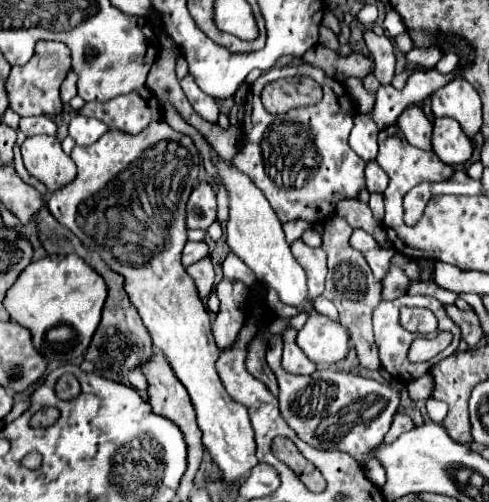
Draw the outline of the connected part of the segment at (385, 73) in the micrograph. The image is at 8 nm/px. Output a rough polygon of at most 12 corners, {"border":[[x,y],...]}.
{"border":[[387,35],[369,41],[375,64],[373,75],[391,84],[396,57]]}

